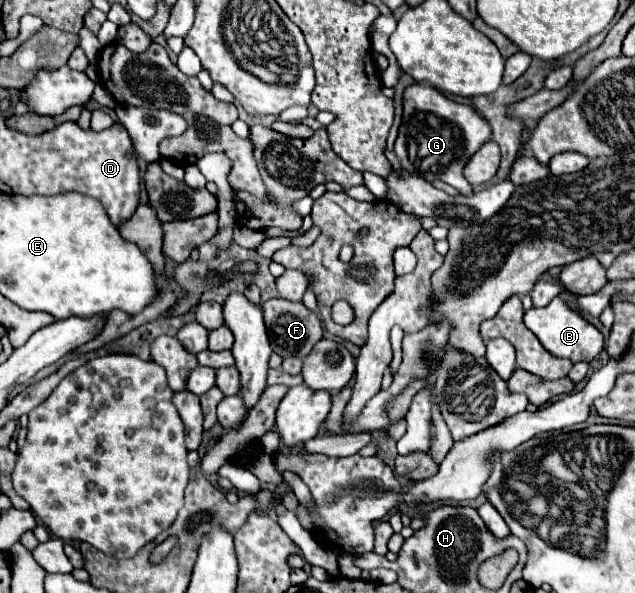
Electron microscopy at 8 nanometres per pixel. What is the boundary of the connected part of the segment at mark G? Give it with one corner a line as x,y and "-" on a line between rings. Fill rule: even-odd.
416,83
404,91
404,119
394,145
394,153
406,171
416,173
428,181
444,181
458,189
462,195
470,195
472,185
464,179
462,169
466,161
492,137
492,129
484,117
480,117
470,105
460,105
446,99
434,87

